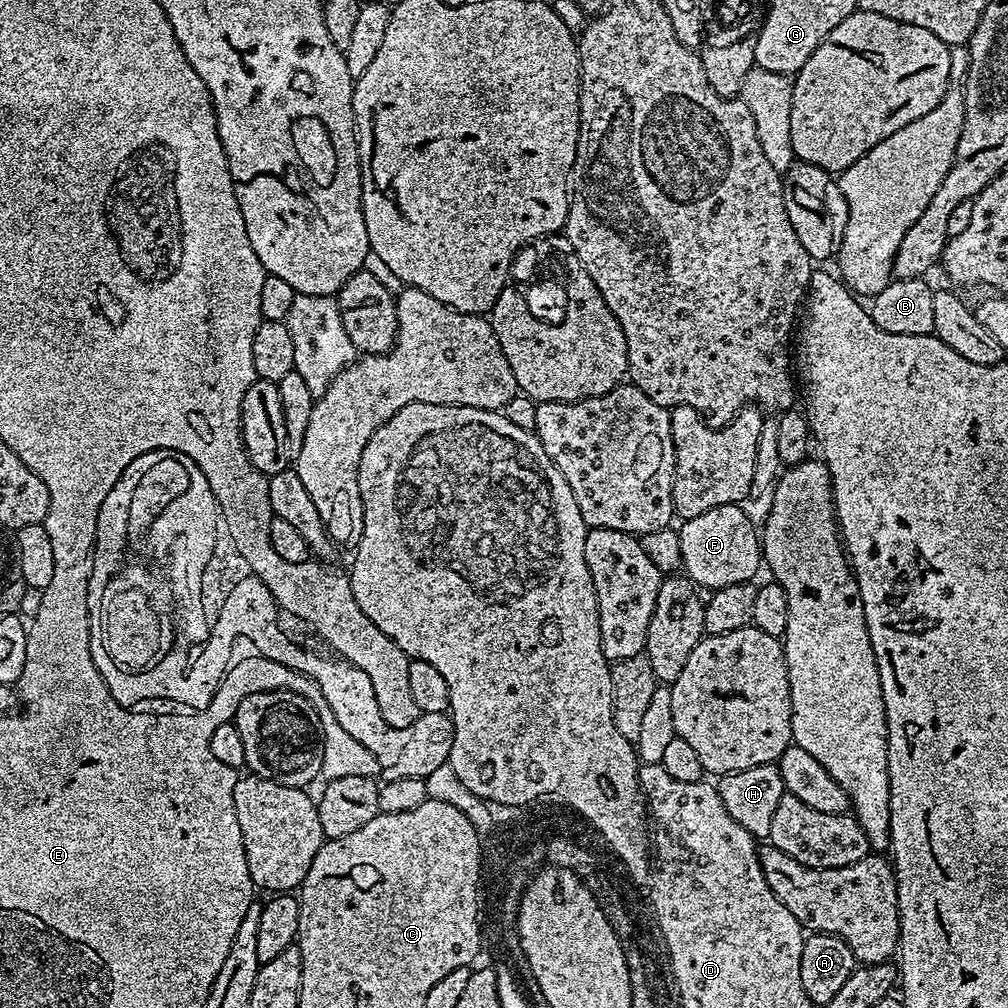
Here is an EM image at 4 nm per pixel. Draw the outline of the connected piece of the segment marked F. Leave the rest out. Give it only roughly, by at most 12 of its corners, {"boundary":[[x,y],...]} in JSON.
{"boundary":[[740,504],[679,525],[683,571],[701,589],[762,572]]}

